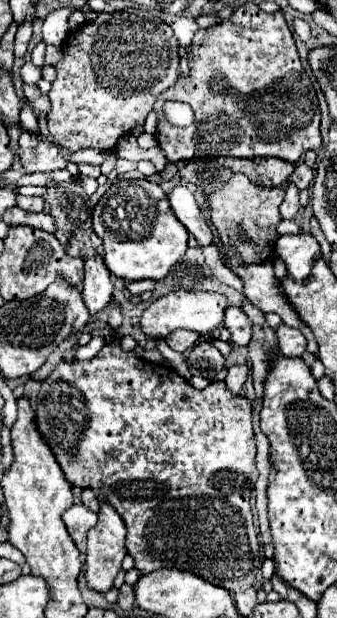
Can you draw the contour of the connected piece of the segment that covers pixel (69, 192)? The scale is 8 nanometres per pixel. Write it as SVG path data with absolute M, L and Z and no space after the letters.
M48 181L44 185L44 201L50 207L50 215L56 221L56 237L64 251L70 257L86 257L86 255L102 255L102 241L92 229L92 207L88 203L88 195L80 189L76 181L68 183L58 183L58 181Z

